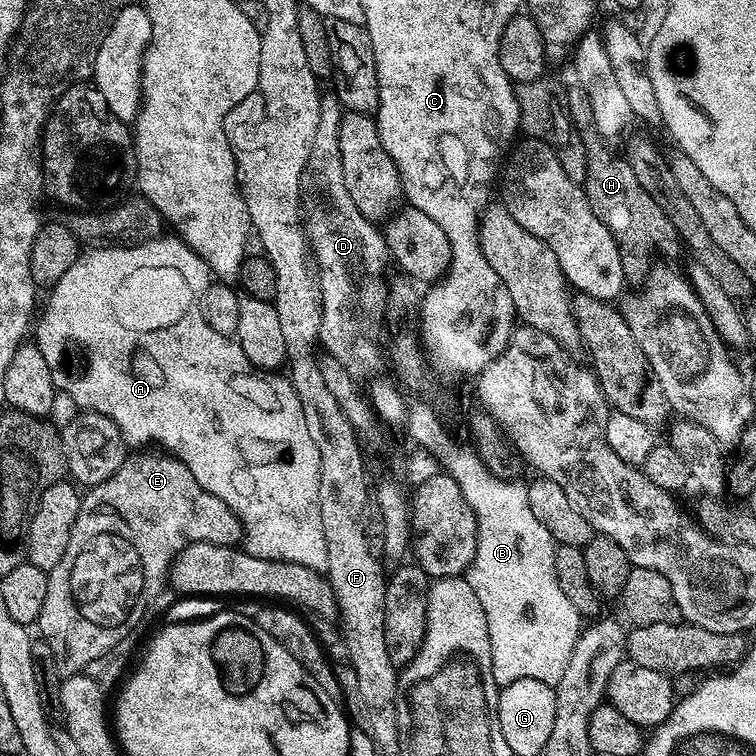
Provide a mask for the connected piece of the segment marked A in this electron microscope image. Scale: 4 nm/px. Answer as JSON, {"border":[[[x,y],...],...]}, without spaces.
{"border":[[[179,238],[172,240],[161,239],[159,242],[136,242],[133,248],[112,248],[116,246],[96,246],[93,252],[85,251],[77,256],[74,266],[62,274],[62,278],[57,284],[53,284],[50,289],[52,297],[48,300],[48,320],[37,319],[34,324],[34,343],[38,350],[42,350],[42,358],[54,370],[59,369],[59,364],[64,360],[64,340],[72,339],[84,342],[88,350],[88,370],[84,377],[67,376],[60,370],[53,371],[52,381],[56,383],[57,389],[66,391],[72,395],[73,405],[84,410],[93,410],[116,416],[120,424],[124,424],[125,432],[132,436],[132,446],[139,445],[143,440],[161,440],[166,444],[171,455],[187,467],[189,464],[190,474],[194,478],[200,476],[198,482],[214,498],[222,498],[226,506],[240,519],[243,539],[248,539],[246,551],[252,556],[257,556],[263,560],[285,560],[301,564],[307,568],[324,570],[327,566],[326,554],[326,534],[323,533],[322,514],[320,513],[320,477],[296,476],[296,456],[315,457],[318,452],[318,445],[310,431],[308,417],[305,416],[303,408],[300,407],[300,399],[294,390],[291,379],[287,375],[269,374],[261,370],[246,358],[242,346],[233,337],[218,334],[206,322],[202,314],[200,305],[200,292],[196,283],[200,280],[200,275],[205,275],[206,269],[203,260],[195,252],[189,250],[187,244]]]}

